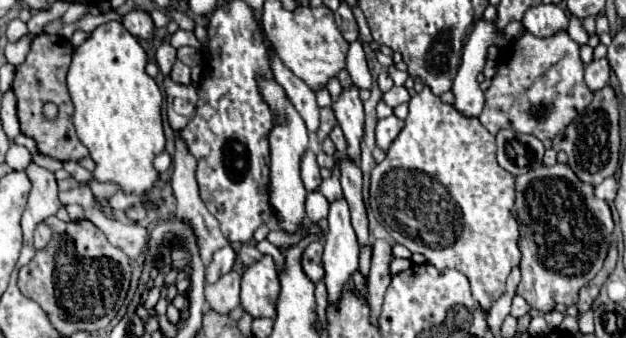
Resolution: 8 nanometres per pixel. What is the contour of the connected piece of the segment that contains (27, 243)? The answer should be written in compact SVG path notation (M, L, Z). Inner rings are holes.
M31 162L27 166L27 176L33 184L31 192L29 192L29 202L25 206L23 218L21 218L21 228L23 228L23 248L21 248L21 256L17 260L17 268L25 266L33 254L33 230L39 222L43 222L47 216L53 216L59 210L59 198L57 198L57 180L53 176L53 172L37 166L35 162Z

